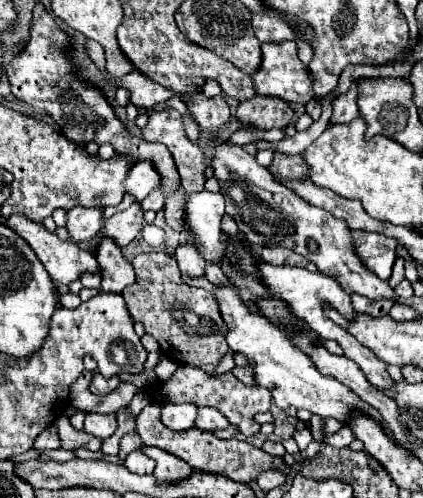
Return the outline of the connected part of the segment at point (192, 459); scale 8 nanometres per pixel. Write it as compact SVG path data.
M148 404L140 416L138 416L138 434L142 438L142 442L146 446L158 446L178 458L182 458L184 462L188 462L192 468L196 470L204 470L204 472L214 472L214 474L222 474L234 482L252 482L258 478L258 474L262 470L284 470L290 468L284 458L274 458L270 454L266 454L262 448L256 448L248 442L240 442L240 440L220 440L210 432L202 432L198 428L192 428L188 432L174 432L170 428L166 428L162 424L162 420L158 420L158 404Z

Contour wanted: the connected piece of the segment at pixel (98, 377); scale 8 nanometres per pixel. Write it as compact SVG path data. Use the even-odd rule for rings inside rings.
M96 372L96 374L92 376L92 382L90 382L90 392L96 394L96 396L102 396L102 394L112 392L118 384L120 384L120 378L118 378L118 376L104 378L100 372Z

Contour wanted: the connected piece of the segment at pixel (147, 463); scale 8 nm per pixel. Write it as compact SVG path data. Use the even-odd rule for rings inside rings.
M134 450L134 452L130 452L130 454L128 454L128 458L126 458L124 466L126 466L130 472L134 472L134 474L152 474L152 472L154 472L156 462L154 462L152 458L144 456L142 452Z

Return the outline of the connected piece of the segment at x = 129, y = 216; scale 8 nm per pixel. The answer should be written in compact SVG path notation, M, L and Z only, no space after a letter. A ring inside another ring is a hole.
M134 202L130 208L116 212L104 226L104 236L110 236L116 240L118 246L130 244L144 228L144 210L138 202Z

